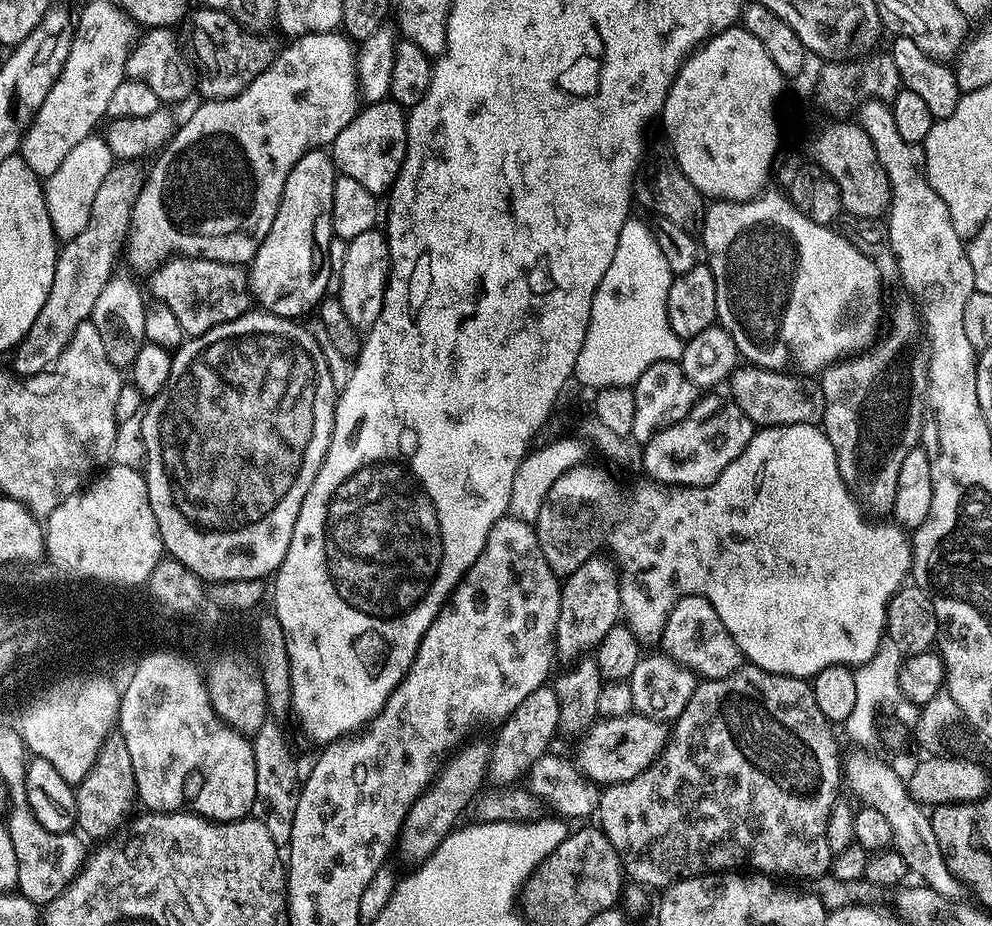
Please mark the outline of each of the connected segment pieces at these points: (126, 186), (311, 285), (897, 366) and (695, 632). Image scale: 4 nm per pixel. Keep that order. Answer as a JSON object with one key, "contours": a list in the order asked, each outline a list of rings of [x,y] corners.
{"contours":[[[[116,162],[112,169],[102,178],[102,186],[98,186],[98,194],[94,194],[94,206],[90,206],[90,222],[78,238],[67,241],[59,249],[56,258],[56,269],[54,270],[54,282],[50,282],[50,294],[46,294],[46,302],[42,302],[42,310],[38,318],[34,318],[34,326],[24,335],[15,349],[16,365],[14,371],[17,376],[37,376],[55,364],[56,359],[62,354],[62,350],[67,346],[74,330],[91,317],[94,310],[94,301],[98,299],[98,294],[102,294],[102,286],[112,279],[117,271],[116,259],[121,259],[128,242],[128,231],[132,225],[132,215],[134,214],[134,202],[138,202],[138,194],[144,188],[146,179],[145,169],[139,168],[136,162]]],[[[324,150],[307,152],[294,162],[294,170],[290,170],[282,190],[278,214],[274,214],[274,226],[270,226],[270,234],[258,246],[246,272],[251,299],[255,303],[257,300],[263,311],[304,318],[329,291],[328,251],[334,239],[332,203],[337,175],[336,163]]],[[[908,302],[898,305],[893,314],[891,311],[890,322],[891,318],[892,333],[888,337],[879,339],[859,355],[829,365],[819,377],[824,395],[822,427],[830,446],[834,446],[838,474],[842,474],[842,482],[856,504],[872,518],[884,518],[891,513],[902,462],[920,444],[920,427],[926,419],[928,354],[922,325],[915,307]]],[[[683,596],[674,606],[674,610],[670,610],[659,647],[663,655],[705,680],[726,678],[742,667],[742,653],[739,646],[734,642],[730,630],[722,626],[718,610],[710,606],[705,596]]]]}

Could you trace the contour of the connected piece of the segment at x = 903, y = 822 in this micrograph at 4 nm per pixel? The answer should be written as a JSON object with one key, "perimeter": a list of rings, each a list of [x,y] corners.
{"perimeter":[[[854,754],[849,760],[847,757],[846,762],[845,785],[861,799],[860,802],[865,807],[880,811],[885,815],[885,819],[888,819],[893,849],[905,860],[909,873],[922,878],[921,881],[936,893],[959,899],[964,887],[960,880],[950,874],[944,854],[934,835],[931,815],[909,794],[905,779],[902,776],[900,779],[899,774],[888,763],[870,754]]]}

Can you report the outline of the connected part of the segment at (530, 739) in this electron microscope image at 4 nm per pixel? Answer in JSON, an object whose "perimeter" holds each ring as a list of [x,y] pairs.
{"perimeter":[[[545,686],[534,690],[504,721],[499,725],[496,741],[491,741],[490,755],[488,757],[487,775],[491,783],[496,786],[512,786],[519,778],[527,777],[528,771],[538,762],[540,756],[549,751],[548,743],[552,735],[558,732],[558,700],[556,689]]]}

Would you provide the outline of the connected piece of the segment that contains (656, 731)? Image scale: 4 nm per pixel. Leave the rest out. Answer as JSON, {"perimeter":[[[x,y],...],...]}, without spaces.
{"perimeter":[[[639,714],[600,718],[583,733],[575,761],[589,779],[600,786],[625,784],[630,778],[642,774],[660,756],[668,744],[670,728],[665,721],[646,718]]]}

